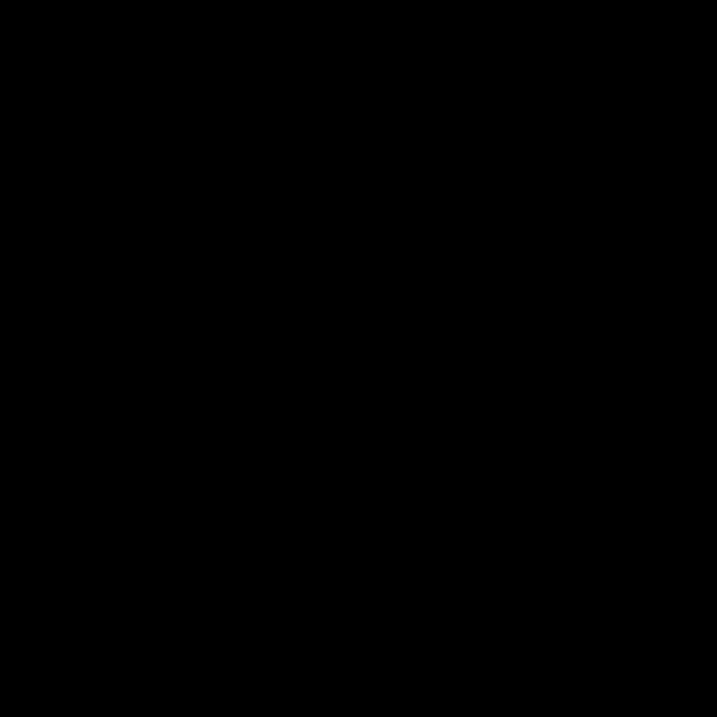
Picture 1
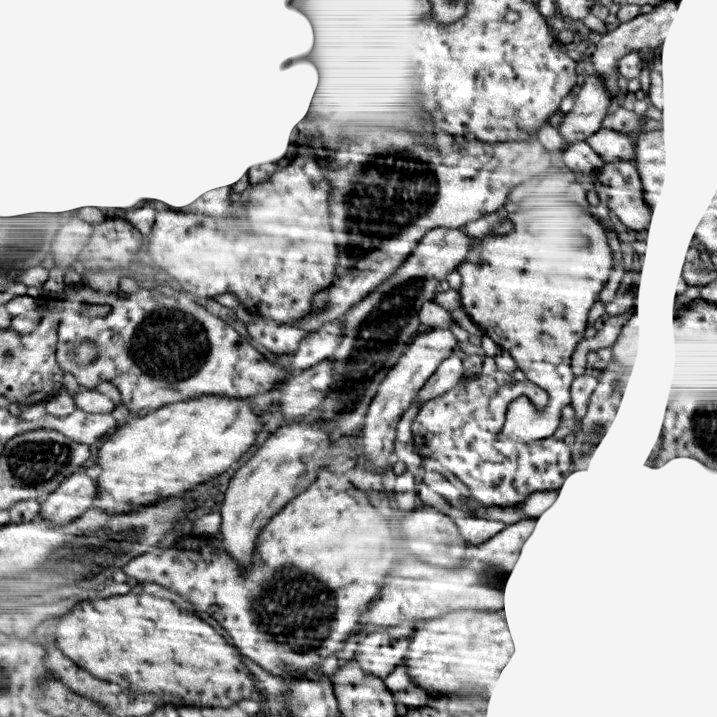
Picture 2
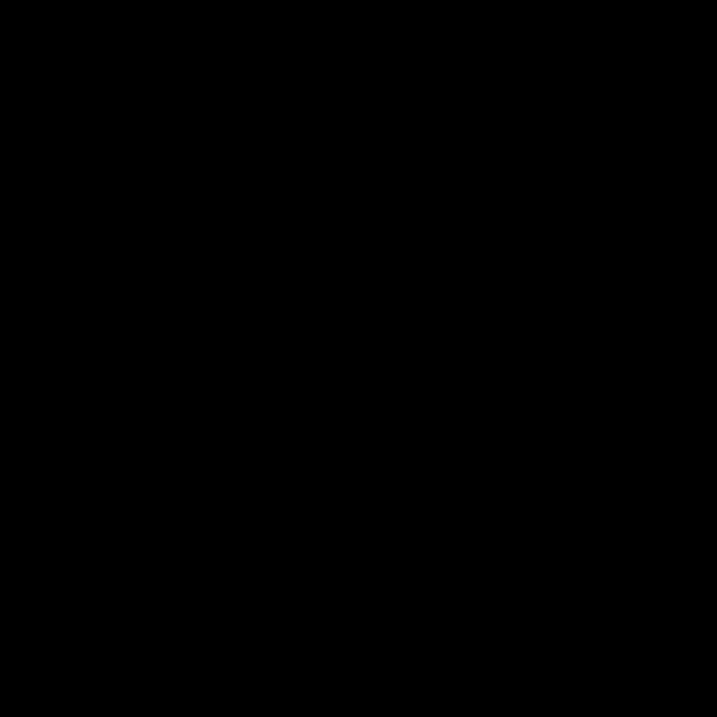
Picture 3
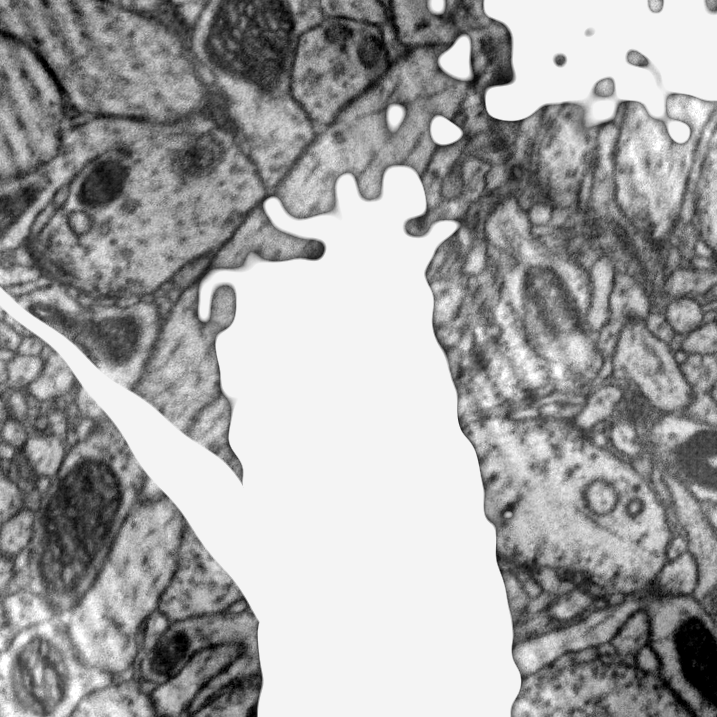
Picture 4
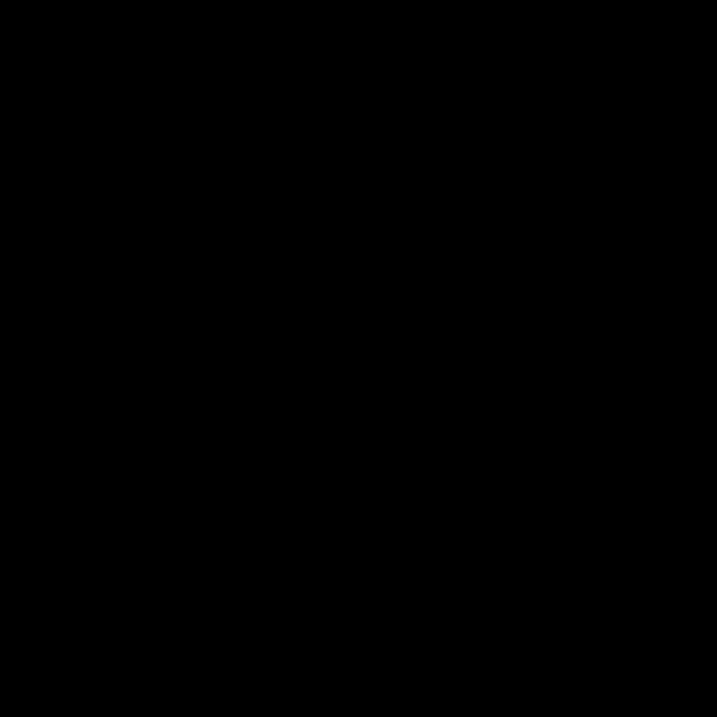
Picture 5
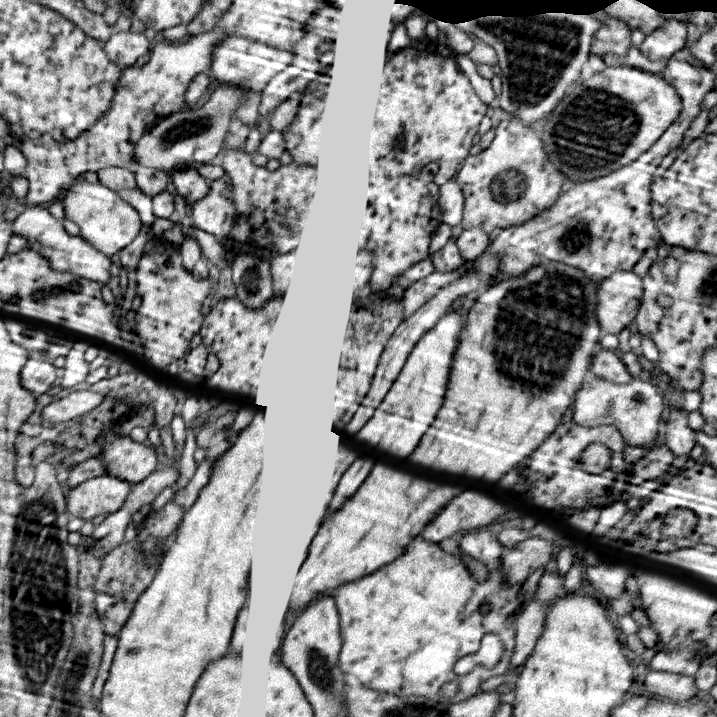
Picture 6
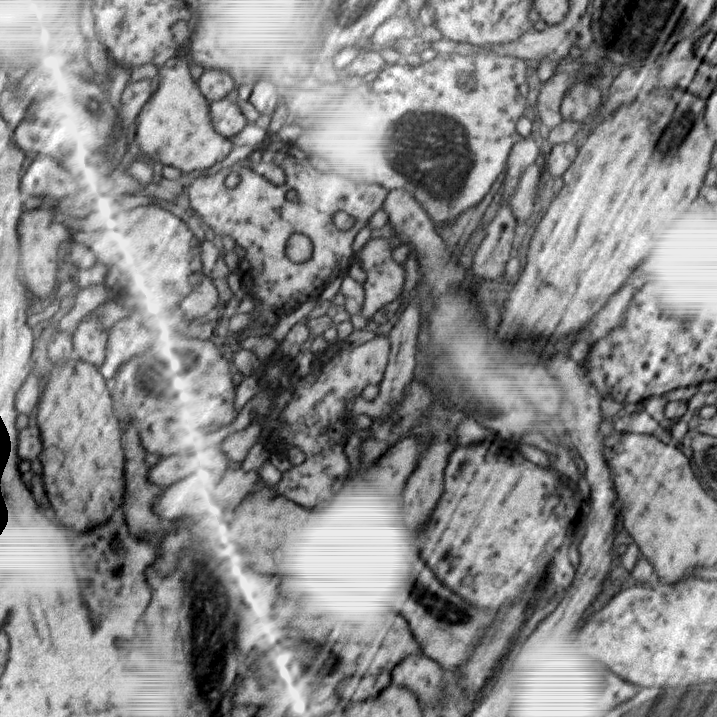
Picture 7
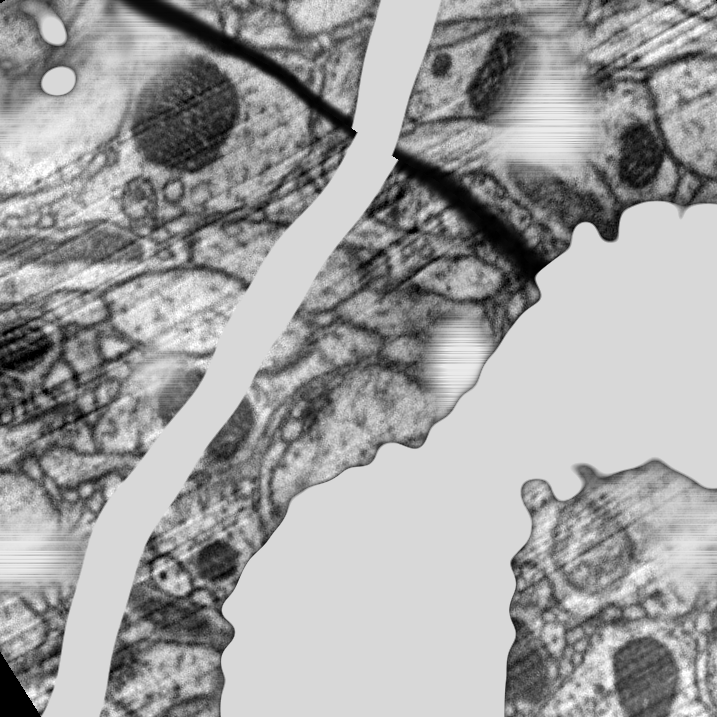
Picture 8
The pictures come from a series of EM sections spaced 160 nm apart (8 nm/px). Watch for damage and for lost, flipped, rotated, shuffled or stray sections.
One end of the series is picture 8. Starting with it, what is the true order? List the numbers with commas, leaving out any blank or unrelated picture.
8, 2, 7, 6, 4

